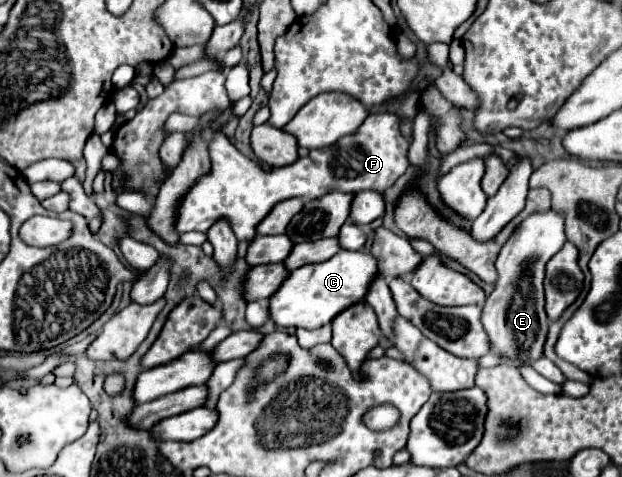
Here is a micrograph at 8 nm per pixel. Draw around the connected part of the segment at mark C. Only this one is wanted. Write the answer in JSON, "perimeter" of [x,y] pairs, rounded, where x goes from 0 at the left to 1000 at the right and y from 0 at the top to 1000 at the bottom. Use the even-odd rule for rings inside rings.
{"perimeter":[[[545,526],[519,551],[487,556],[465,572],[455,597],[429,627],[432,665],[449,686],[513,690],[529,677],[542,656],[580,631],[590,614],[593,589],[606,577],[606,547],[580,526]]]}

